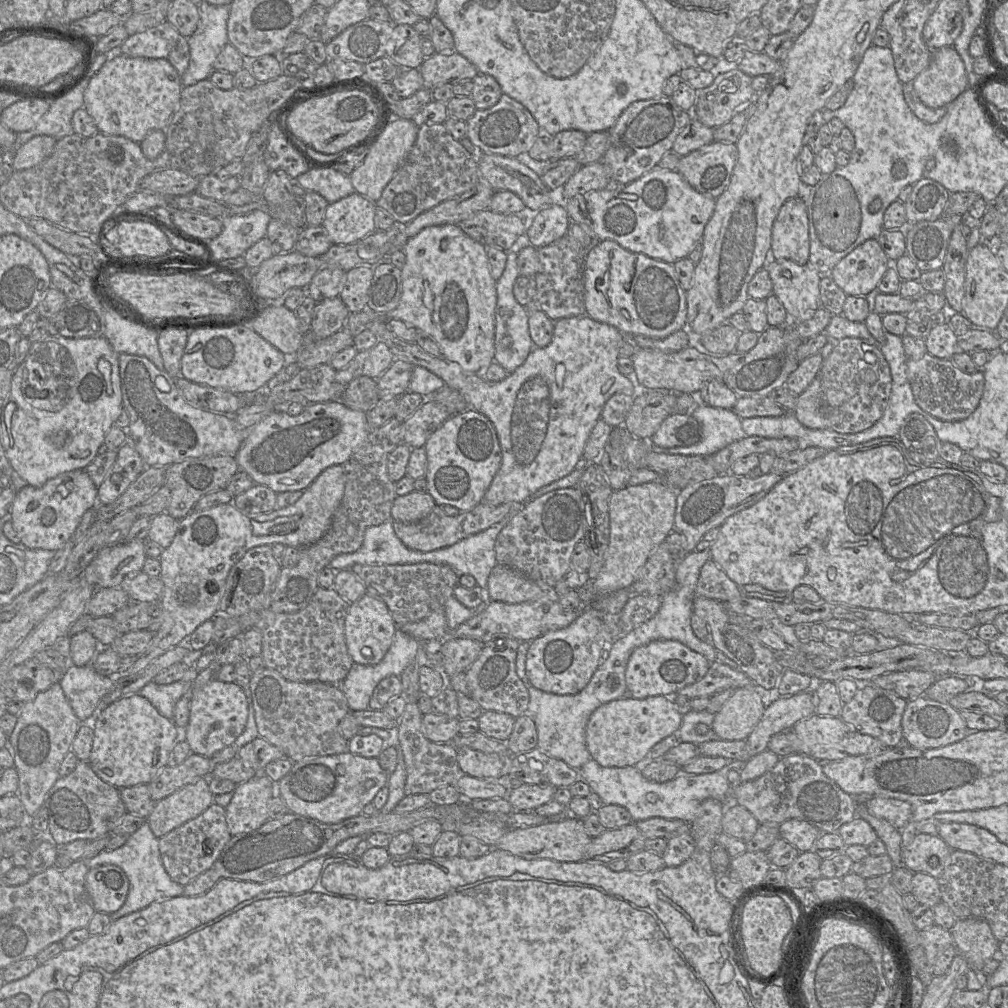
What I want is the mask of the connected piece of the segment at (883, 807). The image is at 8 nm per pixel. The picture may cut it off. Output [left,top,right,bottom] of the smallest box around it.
[864,797,911,830]

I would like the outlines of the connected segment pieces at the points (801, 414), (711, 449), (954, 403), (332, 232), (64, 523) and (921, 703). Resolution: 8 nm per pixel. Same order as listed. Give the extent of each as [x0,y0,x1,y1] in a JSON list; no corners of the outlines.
[[794,371,827,428],[652,403,748,456],[907,352,985,421],[322,192,376,244],[9,469,99,549],[901,695,970,749]]

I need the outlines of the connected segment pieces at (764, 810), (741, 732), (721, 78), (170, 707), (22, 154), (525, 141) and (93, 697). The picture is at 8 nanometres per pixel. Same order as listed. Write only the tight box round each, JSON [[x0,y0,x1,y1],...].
[[726,753,857,833],[713,688,764,740],[693,68,754,129],[139,666,198,721],[9,136,57,171],[466,93,543,158],[59,664,115,723]]

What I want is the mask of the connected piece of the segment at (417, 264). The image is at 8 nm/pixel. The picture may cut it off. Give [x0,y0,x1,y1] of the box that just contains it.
[343,224,497,374]

